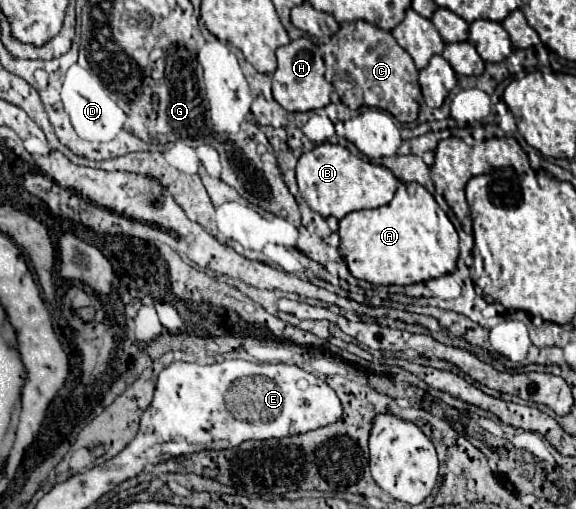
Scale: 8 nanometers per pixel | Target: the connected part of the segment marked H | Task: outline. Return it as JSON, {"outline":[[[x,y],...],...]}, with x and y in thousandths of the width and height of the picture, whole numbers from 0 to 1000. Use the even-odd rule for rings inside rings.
{"outline":[[[516,75],[481,94],[481,138],[474,145],[474,193],[502,220],[540,220],[564,212],[575,196],[578,169],[561,153],[564,126],[554,90],[536,75]]]}

